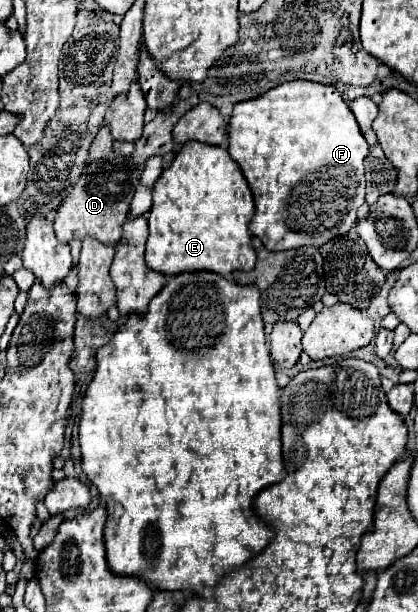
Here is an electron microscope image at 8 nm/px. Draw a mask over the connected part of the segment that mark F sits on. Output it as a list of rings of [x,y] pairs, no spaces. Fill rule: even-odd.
[[[293,80],[293,82],[283,82],[271,90],[267,90],[265,94],[251,98],[251,100],[243,100],[239,104],[235,104],[231,120],[229,120],[229,154],[231,158],[241,166],[249,188],[255,196],[255,216],[249,224],[249,230],[263,242],[265,248],[269,250],[291,250],[291,248],[301,248],[301,246],[323,246],[329,240],[343,236],[345,232],[351,230],[351,226],[355,224],[355,216],[357,216],[357,208],[365,202],[365,168],[363,168],[363,158],[369,152],[369,144],[365,142],[365,138],[361,136],[361,130],[355,122],[353,112],[349,110],[349,106],[345,104],[345,100],[341,98],[339,90],[335,86],[325,86],[319,82],[307,82],[307,80]]]

